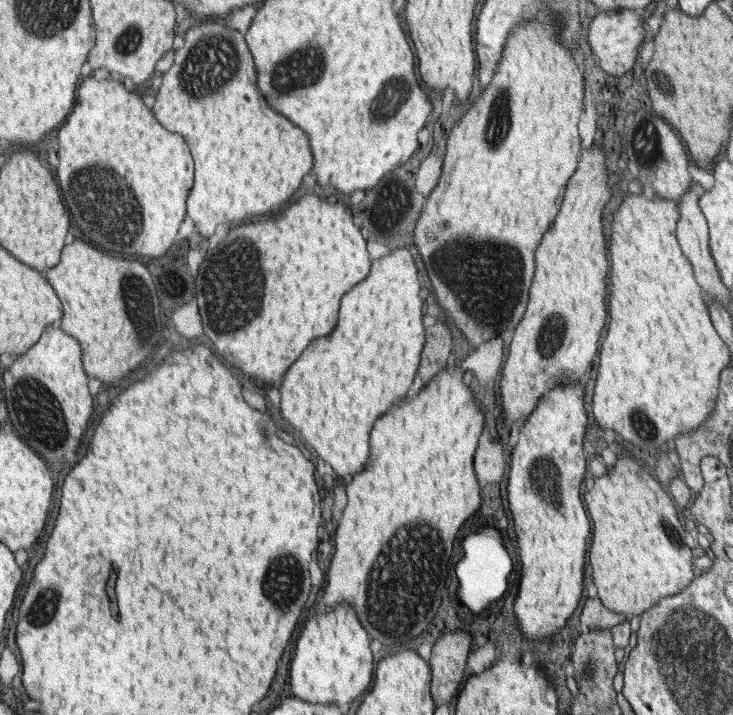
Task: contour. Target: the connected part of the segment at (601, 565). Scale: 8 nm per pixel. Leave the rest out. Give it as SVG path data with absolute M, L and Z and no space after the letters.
M639 455L632 458L622 456L618 464L614 464L604 476L594 479L593 488L584 495L592 524L595 525L592 529L590 564L594 568L594 584L597 586L598 598L608 610L630 617L650 610L662 598L682 592L684 588L690 586L697 574L693 565L695 557L692 550L684 548L682 544L674 544L672 538L668 538L668 532L658 514L654 512L654 508L650 508L656 496L648 488L646 478L650 478L650 474L642 470L643 464Z

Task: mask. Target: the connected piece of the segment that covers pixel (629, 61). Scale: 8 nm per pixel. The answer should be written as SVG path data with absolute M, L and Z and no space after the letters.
M606 9L599 11L590 23L588 43L596 54L598 65L608 72L620 76L626 74L638 58L643 42L649 38L646 24L642 21L642 12L634 9Z

